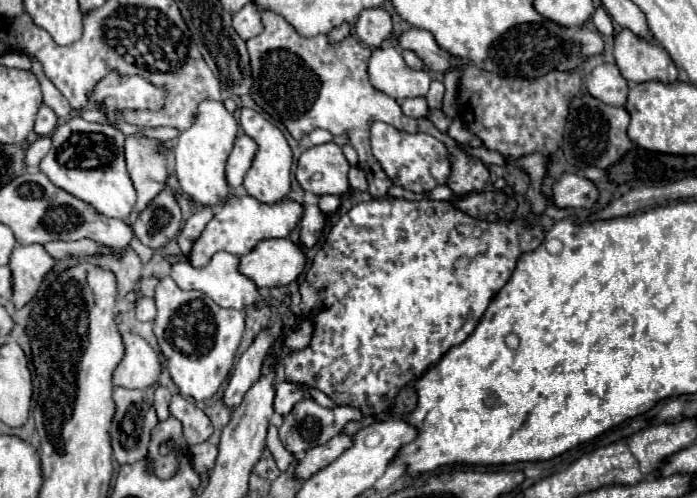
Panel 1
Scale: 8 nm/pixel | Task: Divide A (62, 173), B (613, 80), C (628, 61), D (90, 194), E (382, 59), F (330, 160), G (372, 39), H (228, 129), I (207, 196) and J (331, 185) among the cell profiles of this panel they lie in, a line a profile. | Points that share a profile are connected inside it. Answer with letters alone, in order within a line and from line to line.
A D
B
C
E
F J
G
H I

